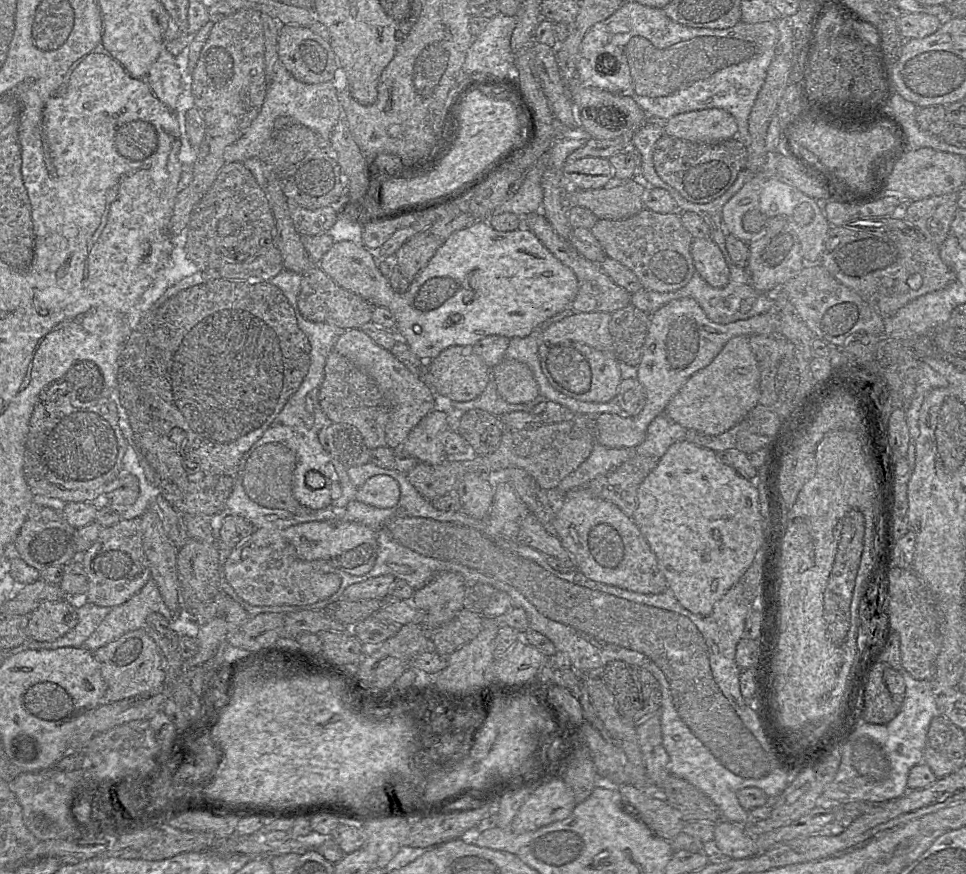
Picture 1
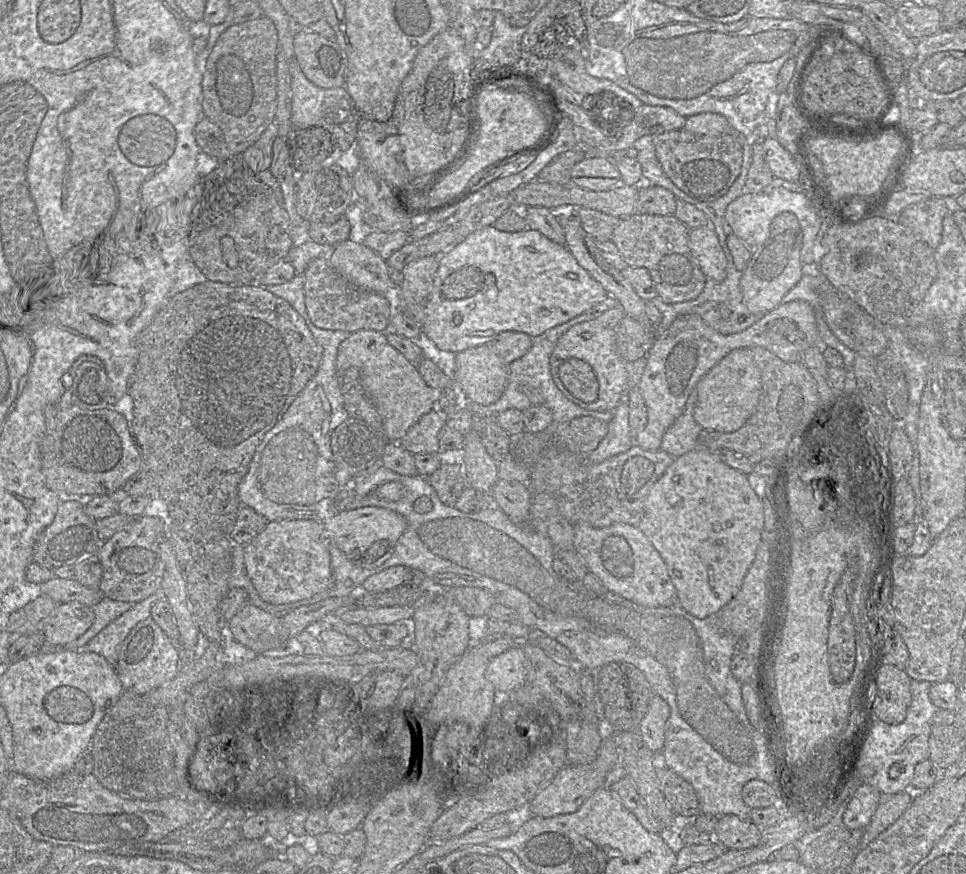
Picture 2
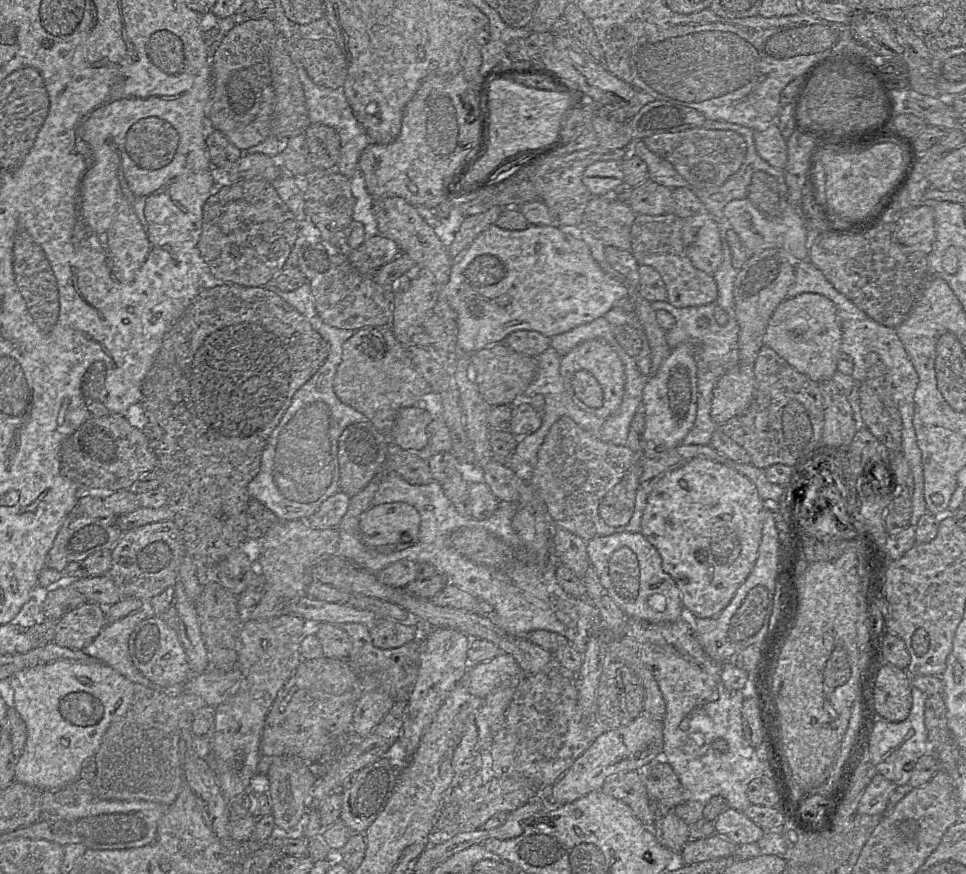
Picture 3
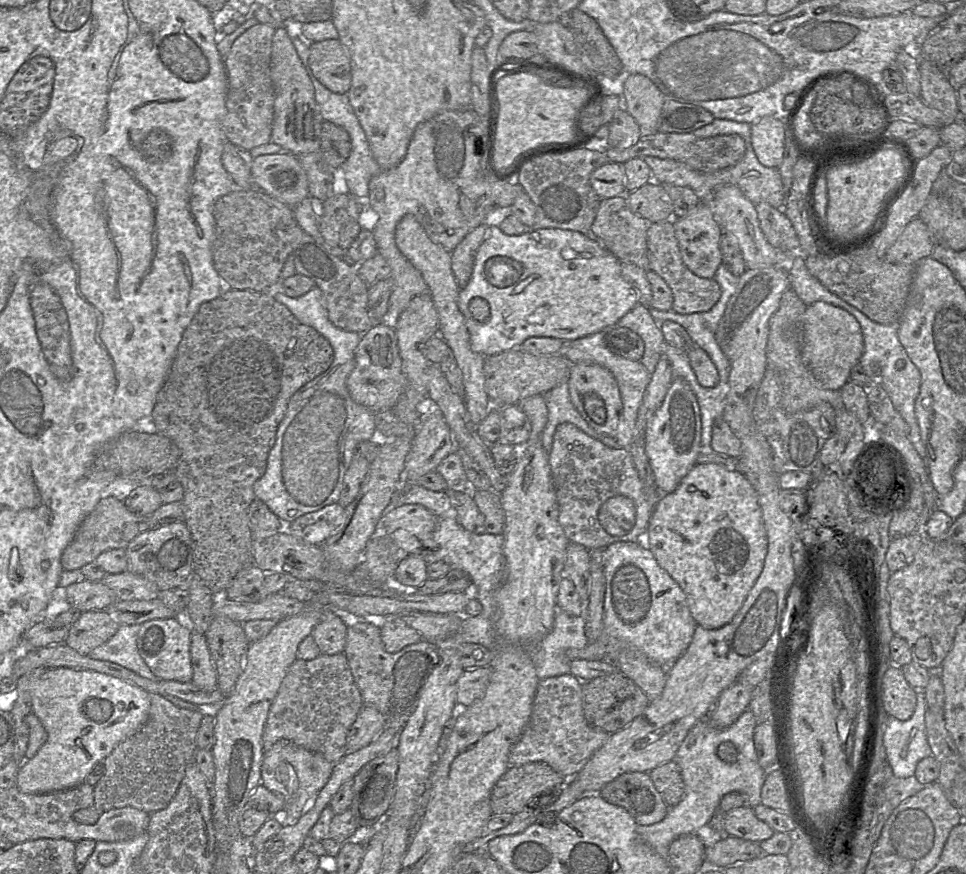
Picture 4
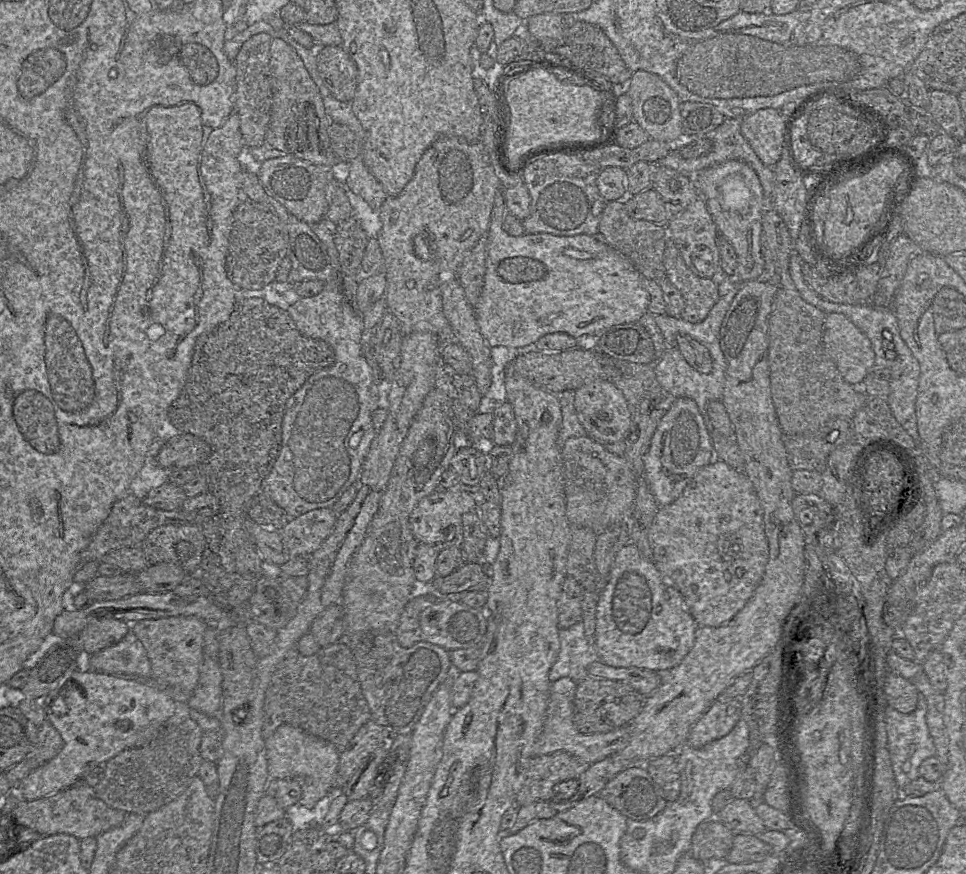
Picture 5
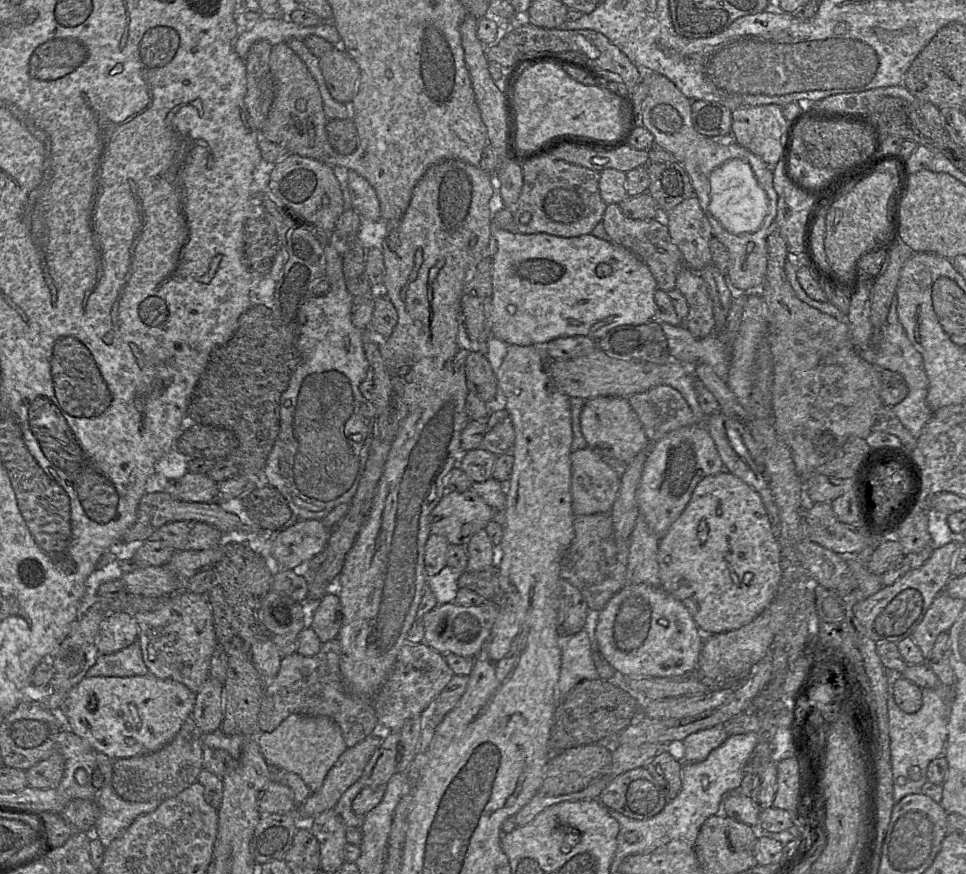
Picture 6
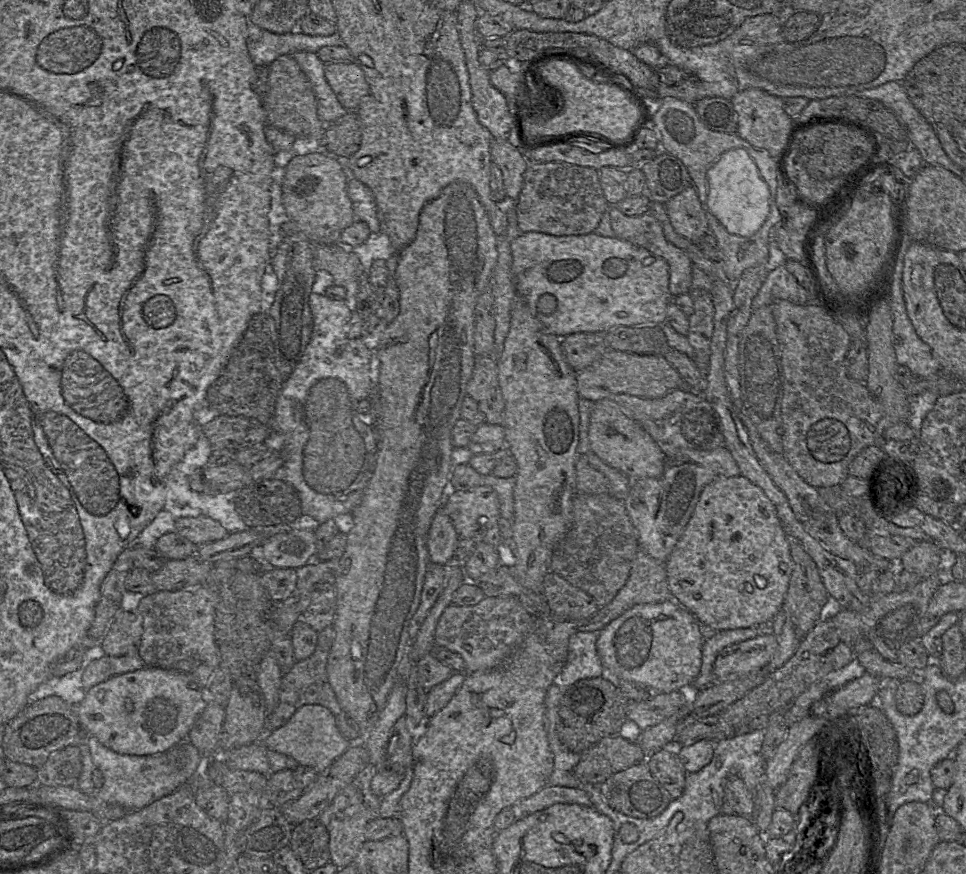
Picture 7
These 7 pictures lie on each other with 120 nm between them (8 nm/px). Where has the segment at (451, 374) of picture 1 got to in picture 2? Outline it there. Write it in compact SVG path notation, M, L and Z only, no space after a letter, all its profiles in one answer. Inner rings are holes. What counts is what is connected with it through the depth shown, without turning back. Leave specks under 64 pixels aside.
M489 345L457 353L454 382L472 404L490 405L505 390L508 364Z

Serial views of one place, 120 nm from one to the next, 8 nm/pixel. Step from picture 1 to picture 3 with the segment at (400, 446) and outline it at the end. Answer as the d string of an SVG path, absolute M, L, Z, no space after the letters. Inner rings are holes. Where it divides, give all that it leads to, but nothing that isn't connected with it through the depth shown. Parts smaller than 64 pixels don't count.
M382 325L359 329L343 344L342 361L334 376L334 391L342 402L362 412L380 433L389 436L398 412L402 408L415 406L423 395L433 390L397 340L391 326Z

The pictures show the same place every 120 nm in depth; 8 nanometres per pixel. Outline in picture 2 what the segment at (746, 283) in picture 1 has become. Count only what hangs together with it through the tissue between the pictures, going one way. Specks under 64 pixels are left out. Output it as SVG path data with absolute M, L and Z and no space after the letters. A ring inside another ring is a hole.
M728 251L724 253L727 259L726 278L723 281L706 278L704 289L696 299L674 304L662 301L659 296L650 300L662 314L662 321L656 326L658 335L664 333L676 318L686 314L699 315L709 327L723 335L739 333L752 326L763 317L751 314L743 303L743 296L740 288L742 271L735 267L731 252Z

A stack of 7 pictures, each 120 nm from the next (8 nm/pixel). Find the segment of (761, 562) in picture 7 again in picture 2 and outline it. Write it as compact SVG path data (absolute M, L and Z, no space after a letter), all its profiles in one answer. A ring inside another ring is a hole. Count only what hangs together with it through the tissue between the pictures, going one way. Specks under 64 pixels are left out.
M696 447L674 459L652 486L643 509L637 528L665 563L676 590L677 604L698 619L716 614L739 592L762 537L763 501L751 487L747 476L726 465L715 452Z

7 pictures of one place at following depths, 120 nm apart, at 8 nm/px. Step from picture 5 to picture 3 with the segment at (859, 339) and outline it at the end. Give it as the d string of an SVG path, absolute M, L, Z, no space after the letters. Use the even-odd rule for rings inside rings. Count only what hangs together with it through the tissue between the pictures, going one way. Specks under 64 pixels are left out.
M802 293L794 298L786 298L778 305L769 320L763 344L811 380L832 380L837 372L837 357L842 338L836 312L835 304L819 294Z

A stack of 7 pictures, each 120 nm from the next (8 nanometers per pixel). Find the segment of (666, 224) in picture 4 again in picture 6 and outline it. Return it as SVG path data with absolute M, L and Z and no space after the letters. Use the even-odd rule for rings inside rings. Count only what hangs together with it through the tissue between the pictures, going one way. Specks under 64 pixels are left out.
M683 265L677 275L676 289L683 294L689 305L689 313L683 325L694 337L707 337L715 330L715 319L706 282L699 272Z

